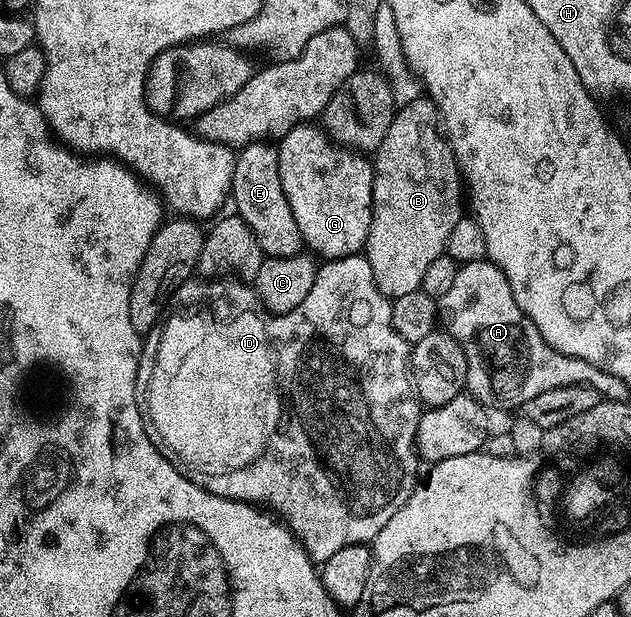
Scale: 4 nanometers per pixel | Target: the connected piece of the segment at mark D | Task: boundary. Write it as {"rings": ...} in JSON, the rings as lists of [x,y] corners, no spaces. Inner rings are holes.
{"rings":[[[357,254],[324,260],[317,267],[314,284],[306,298],[302,298],[294,310],[279,314],[267,311],[256,297],[255,287],[239,278],[212,278],[200,282],[204,284],[192,283],[181,284],[179,295],[204,297],[159,325],[156,349],[149,354],[145,364],[143,361],[136,366],[136,403],[140,406],[140,416],[152,445],[163,454],[166,462],[170,462],[170,466],[174,466],[174,470],[178,470],[178,474],[210,494],[225,496],[227,500],[245,500],[248,504],[271,510],[287,524],[289,532],[293,532],[313,562],[323,562],[330,558],[330,554],[338,554],[342,546],[371,542],[378,530],[382,530],[382,526],[400,509],[401,501],[392,499],[399,492],[401,497],[407,498],[417,483],[418,460],[414,455],[414,441],[422,405],[410,375],[410,344],[392,325],[393,301],[378,290],[367,256]]]}

